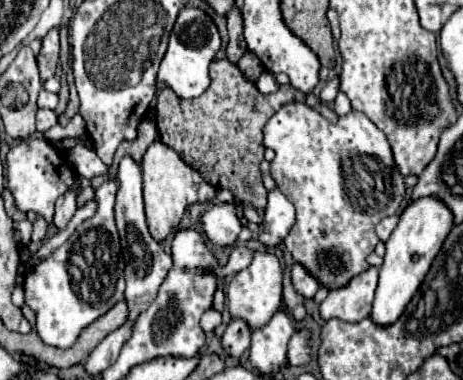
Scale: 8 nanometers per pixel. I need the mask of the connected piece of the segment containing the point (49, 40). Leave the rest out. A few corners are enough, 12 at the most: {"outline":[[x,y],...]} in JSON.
{"outline":[[59,29],[43,37],[37,55],[43,81],[59,65]]}

